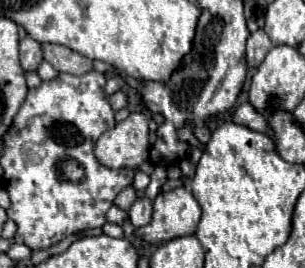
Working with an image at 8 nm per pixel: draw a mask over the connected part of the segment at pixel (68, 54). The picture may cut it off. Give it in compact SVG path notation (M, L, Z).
M43 43L43 59L49 61L57 71L71 75L83 75L93 69L93 61L89 57L83 57L65 45Z

